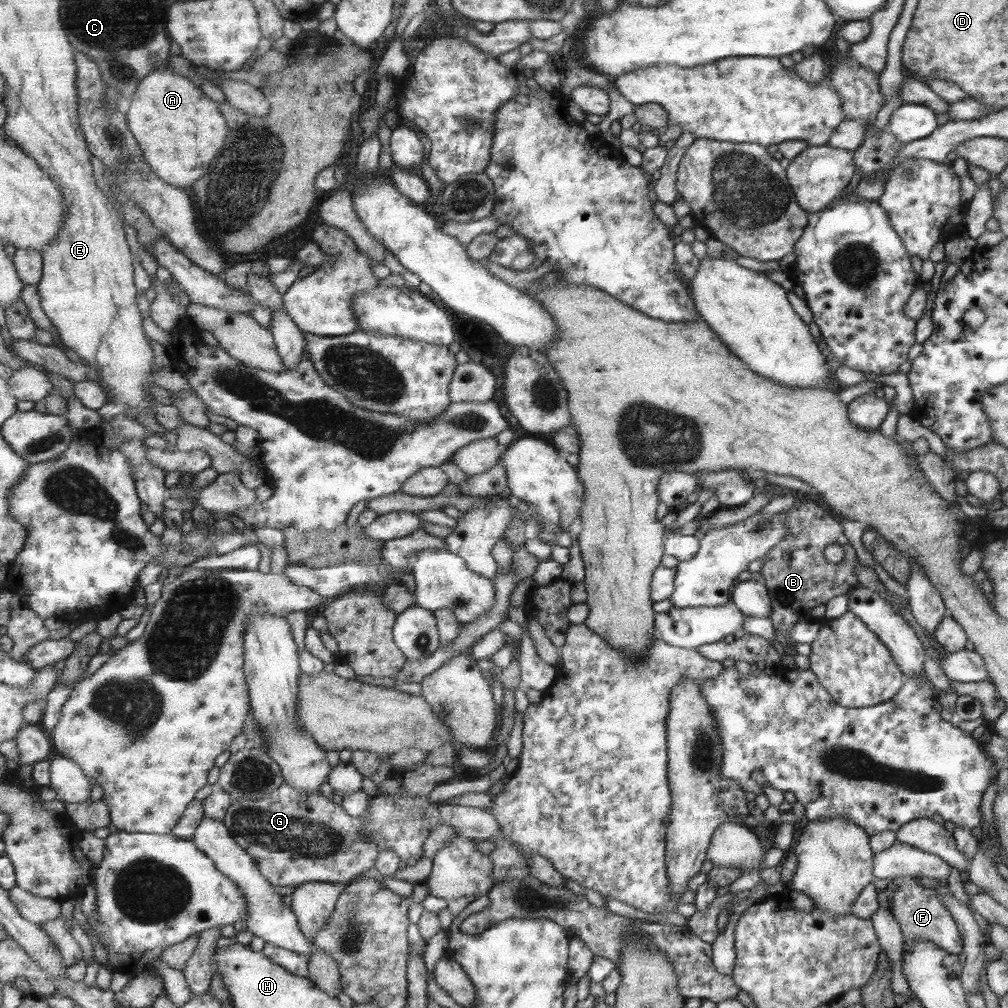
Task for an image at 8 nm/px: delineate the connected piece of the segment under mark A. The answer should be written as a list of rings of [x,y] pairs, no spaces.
[[[158,69],[141,82],[127,113],[151,169],[159,179],[185,190],[207,174],[209,164],[217,158],[231,131],[220,104],[209,98],[202,87],[199,89],[169,69]]]

